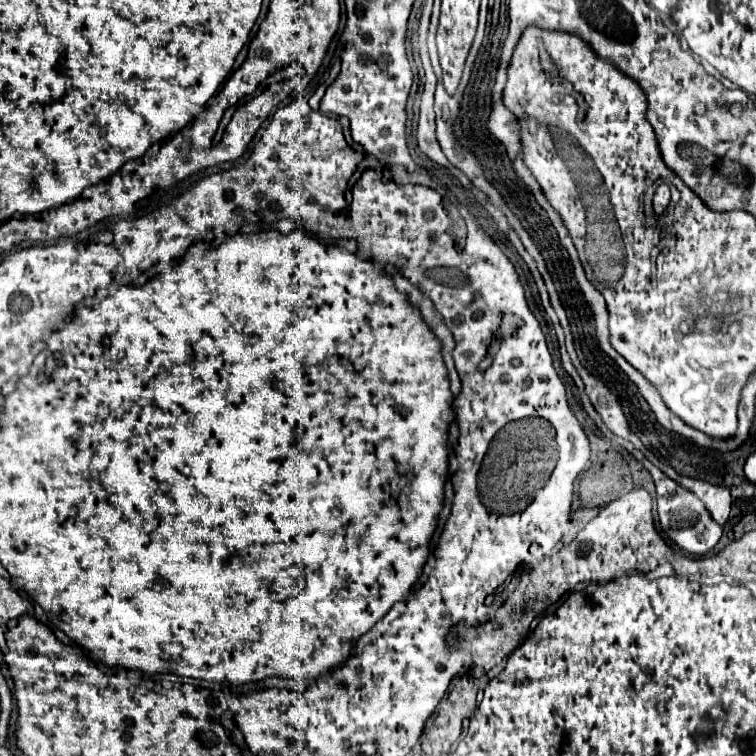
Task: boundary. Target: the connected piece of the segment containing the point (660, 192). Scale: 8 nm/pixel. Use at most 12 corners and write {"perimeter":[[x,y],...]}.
{"perimeter":[[661,184],[653,197],[653,208],[658,216],[667,214],[670,189]]}

